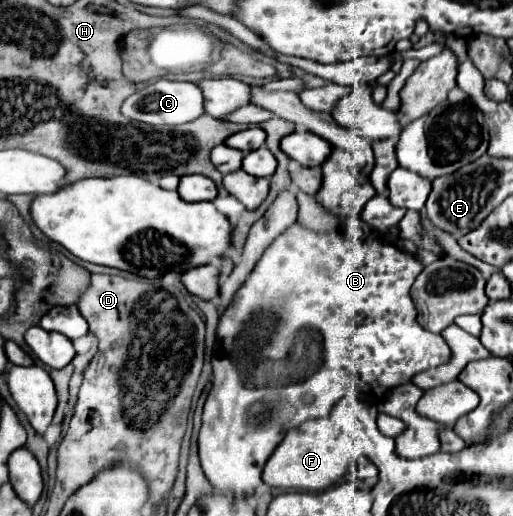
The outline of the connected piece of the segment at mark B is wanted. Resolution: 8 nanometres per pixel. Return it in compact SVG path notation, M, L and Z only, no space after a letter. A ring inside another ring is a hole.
M292 224L292 228L288 228L284 234L280 234L270 244L268 252L264 252L262 260L256 264L256 268L252 270L252 274L248 276L248 280L234 294L232 304L228 306L228 310L224 312L224 316L218 322L218 332L216 332L216 336L218 336L216 346L218 348L214 348L214 358L212 358L215 378L214 382L212 382L212 388L210 388L210 394L206 398L206 404L204 404L202 428L200 428L200 438L198 438L200 462L202 462L202 468L204 468L204 474L206 474L206 478L210 480L210 484L218 492L224 492L224 494L230 494L230 496L248 498L248 496L252 496L256 492L258 486L264 484L262 470L271 456L271 452L276 448L276 444L282 441L280 439L282 436L279 434L282 423L284 424L284 430L282 430L284 434L288 426L294 428L294 426L298 426L304 420L328 416L330 410L332 410L332 406L346 394L348 386L352 386L352 384L354 386L360 386L362 384L364 386L364 398L370 404L378 404L390 388L400 386L400 384L406 384L406 382L410 382L410 378L414 374L418 374L422 370L428 370L428 368L434 368L434 366L440 366L440 364L446 364L450 360L450 348L444 342L444 338L440 334L432 334L432 332L424 330L416 322L416 310L414 310L414 304L412 304L412 298L410 298L410 288L412 288L412 282L416 280L416 276L420 272L422 272L422 264L412 254L402 252L402 250L398 250L392 244L376 242L374 238L372 238L372 244L356 244L356 242L346 240L340 232L318 234L318 232L312 232L312 230L308 230L308 228L300 226L300 224ZM270 398L278 398L278 402L280 402L278 422L275 425L270 424L270 426L254 426L254 424L248 424L248 408L252 404L256 404L256 402L270 400Z

